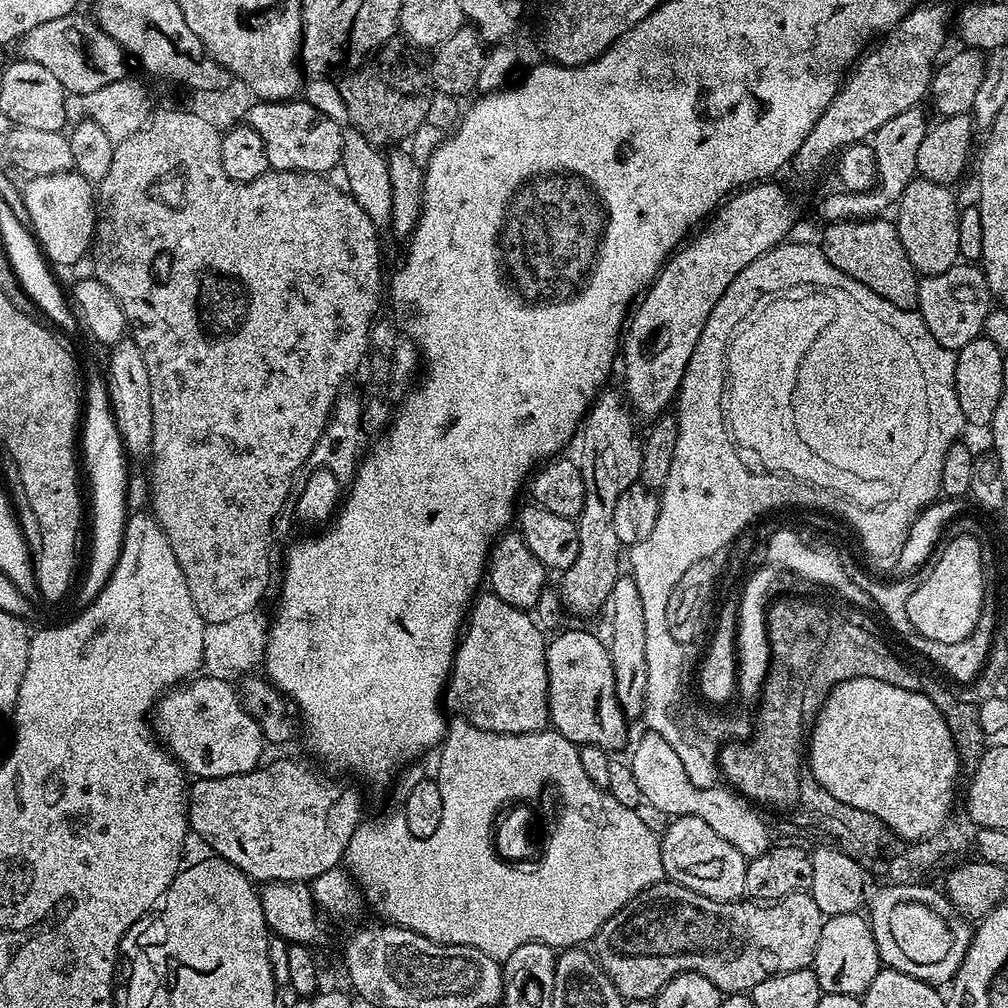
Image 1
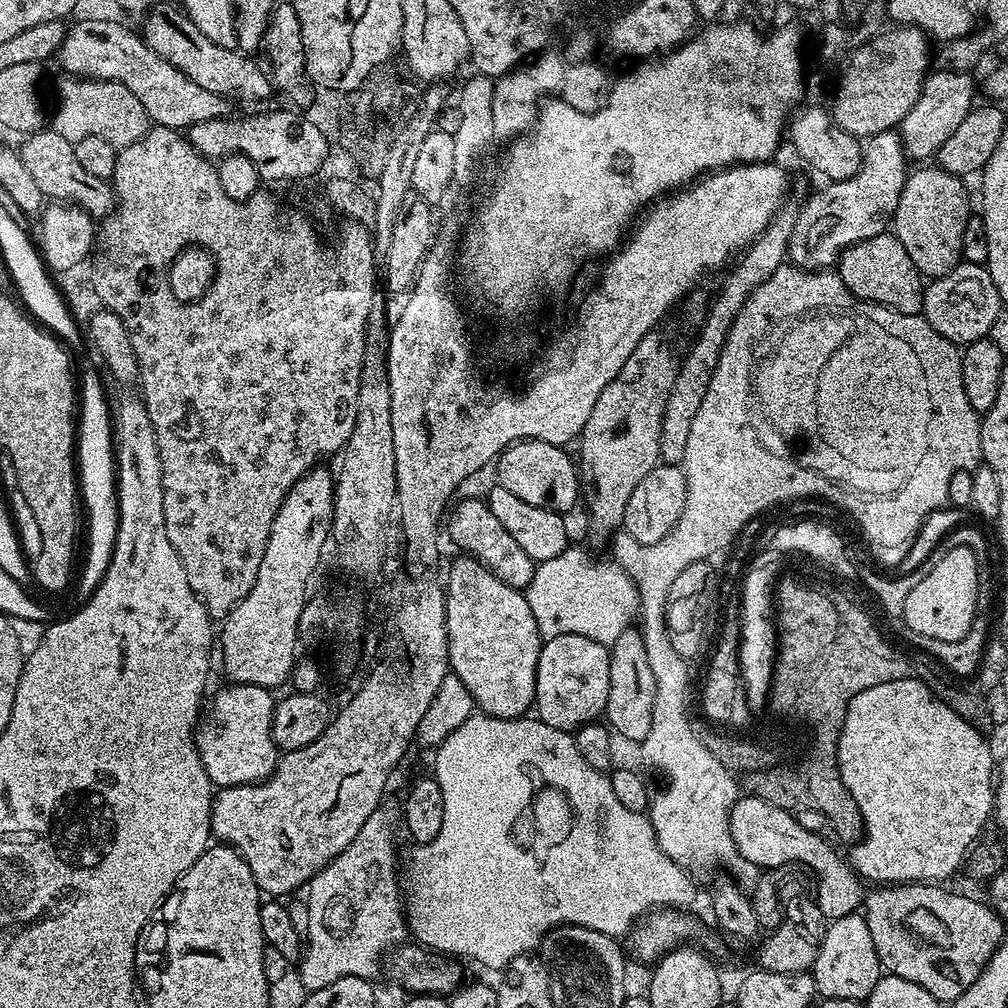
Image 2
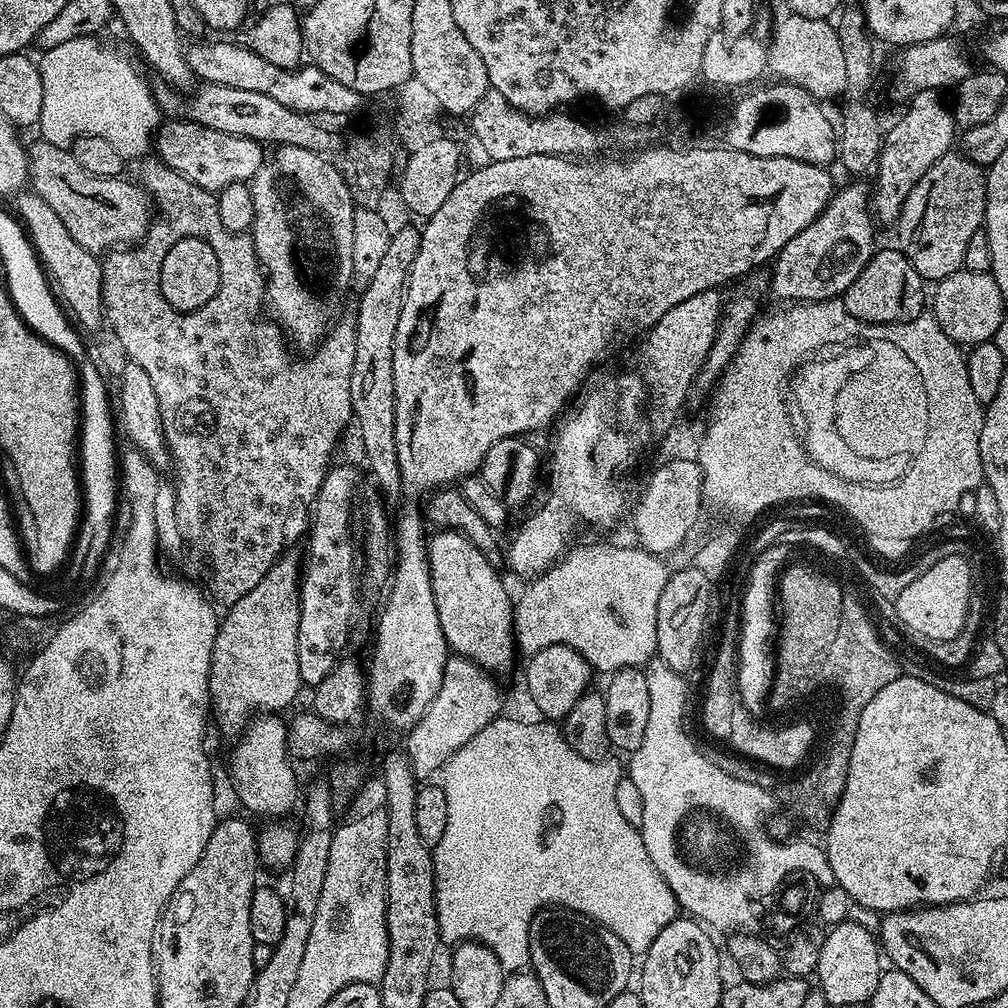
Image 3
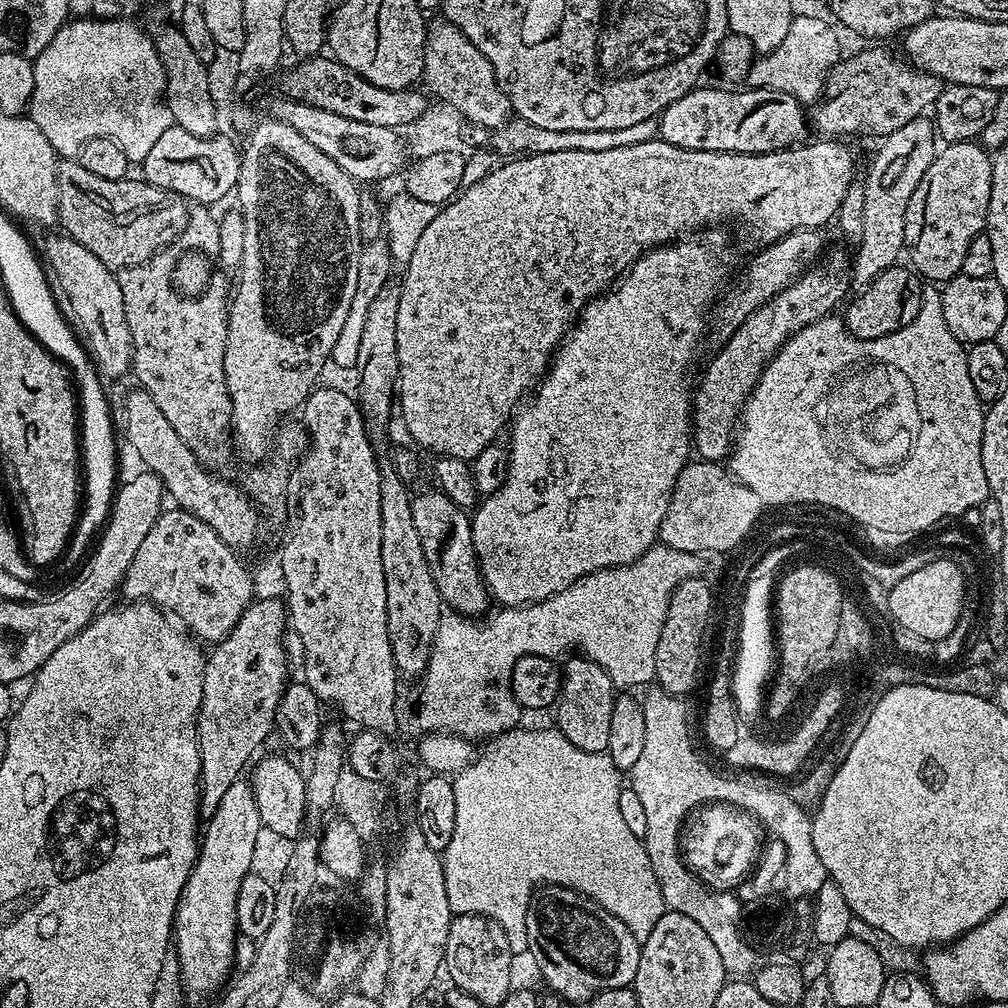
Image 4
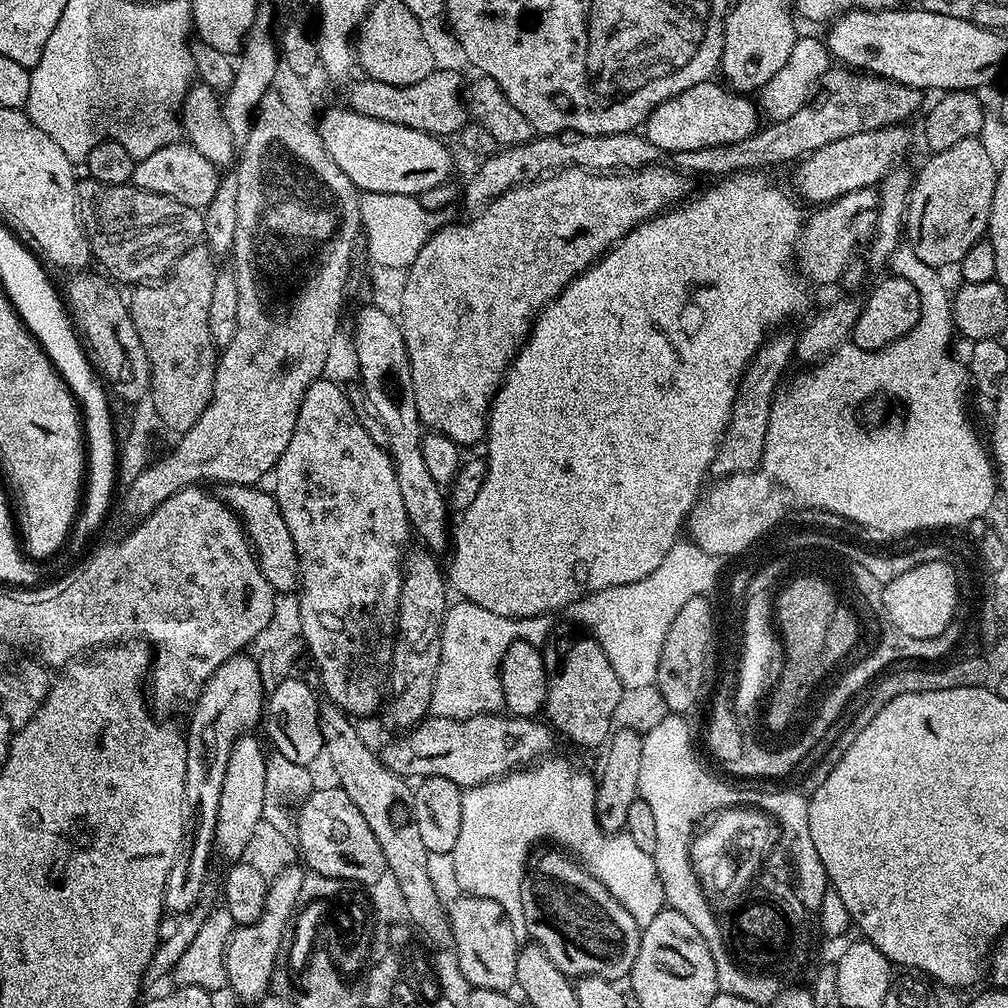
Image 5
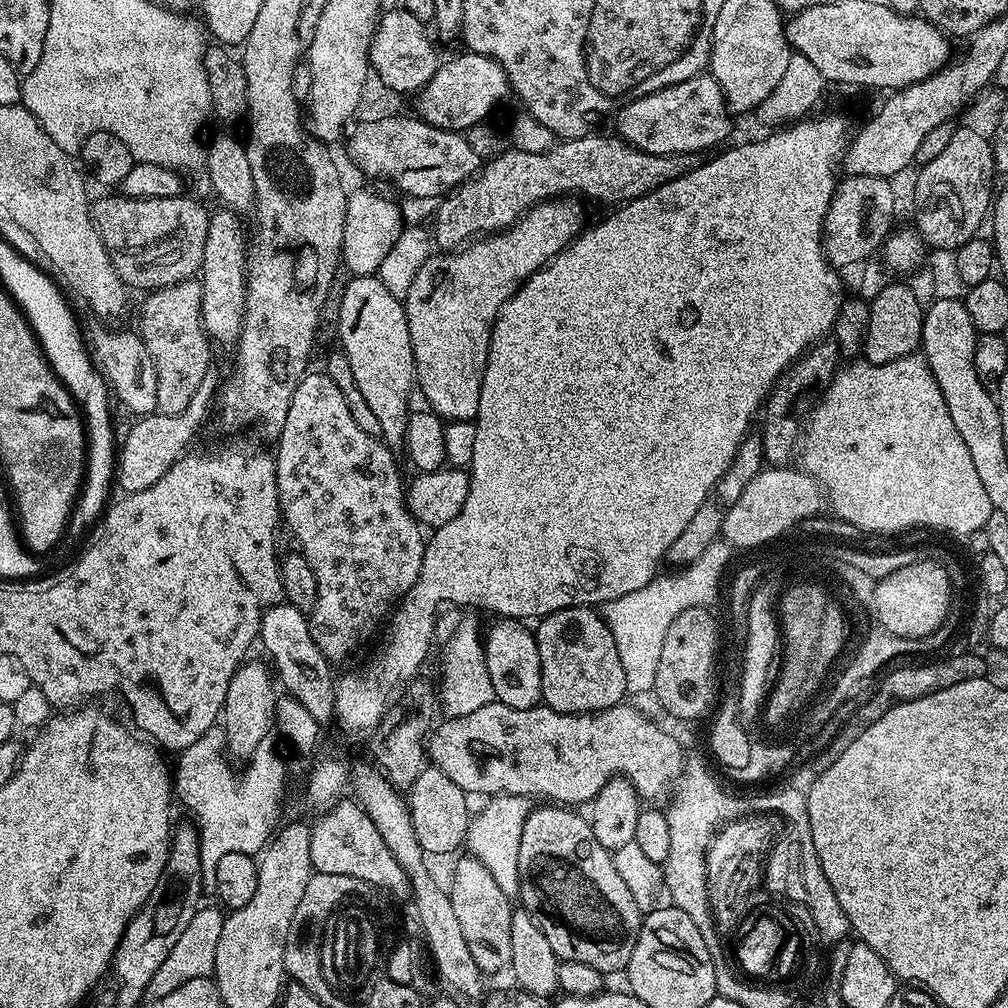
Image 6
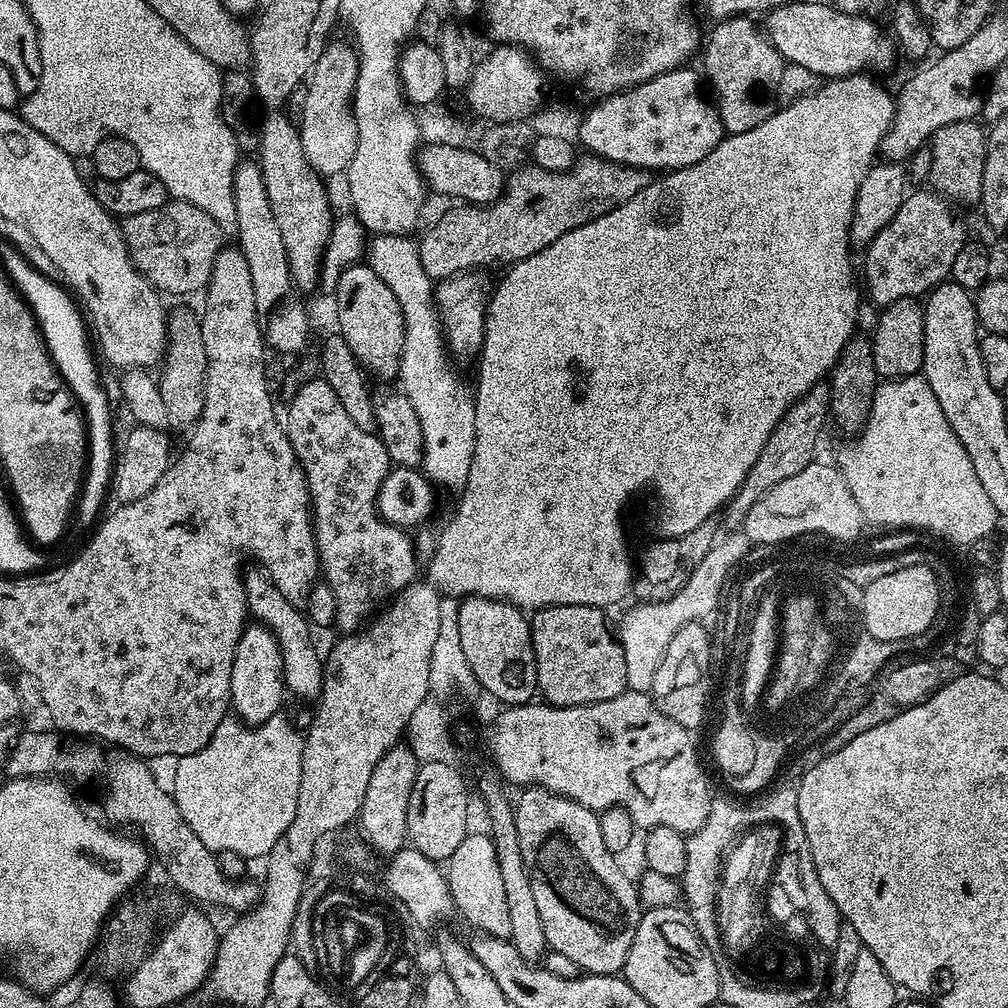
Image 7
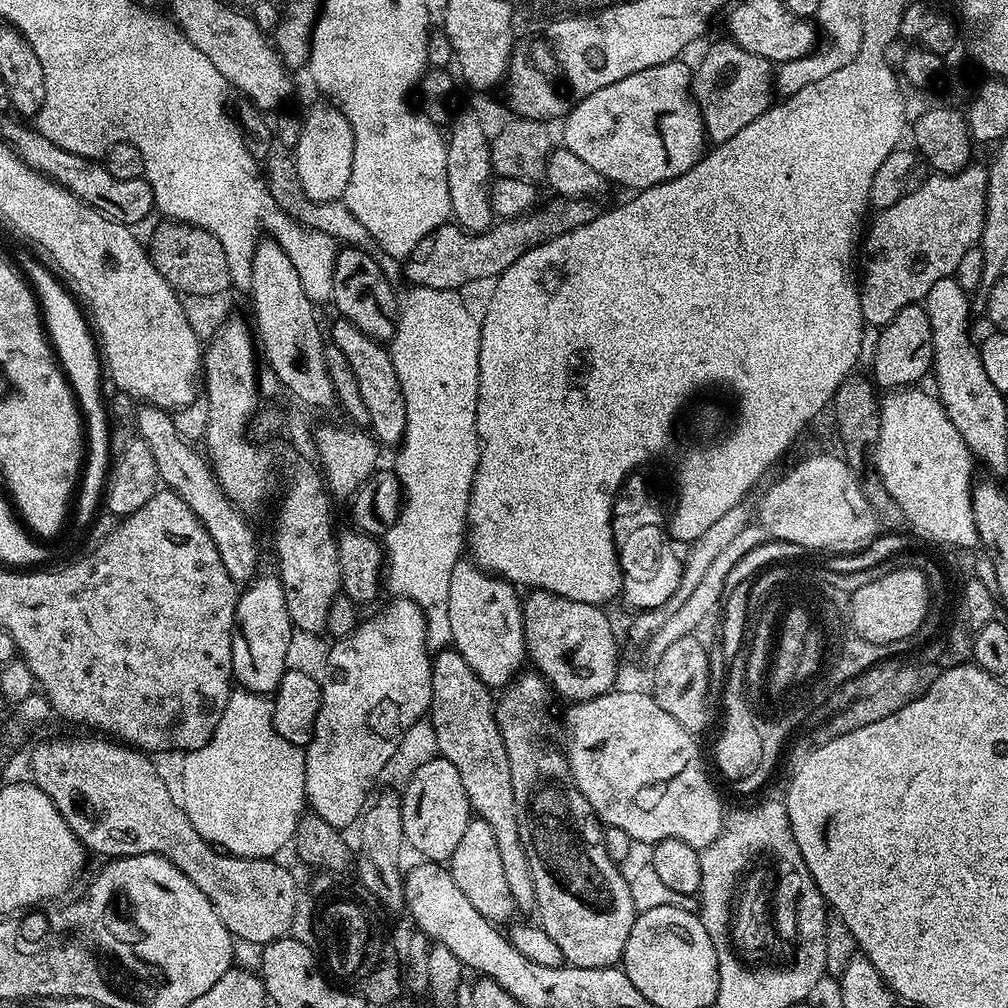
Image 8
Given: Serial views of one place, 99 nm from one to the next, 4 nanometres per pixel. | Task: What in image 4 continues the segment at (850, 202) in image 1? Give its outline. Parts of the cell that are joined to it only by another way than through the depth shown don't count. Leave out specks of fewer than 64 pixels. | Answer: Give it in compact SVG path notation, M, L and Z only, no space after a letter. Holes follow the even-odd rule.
M843 247L825 251L822 259L783 288L770 302L766 302L715 353L704 378L692 398L692 426L694 452L699 459L724 462L734 447L734 433L738 428L740 410L749 394L762 378L764 368L778 354L778 350L798 330L818 322L823 316L837 311L836 303L852 288L852 260ZM841 248L841 249L840 249ZM846 253L848 253L848 256Z

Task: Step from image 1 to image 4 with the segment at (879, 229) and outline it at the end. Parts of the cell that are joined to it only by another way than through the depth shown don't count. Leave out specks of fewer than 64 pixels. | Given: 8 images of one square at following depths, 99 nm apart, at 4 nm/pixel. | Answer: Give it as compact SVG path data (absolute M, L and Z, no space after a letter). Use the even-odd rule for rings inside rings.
M897 266L878 274L872 285L857 296L860 297L849 306L848 313L842 316L848 332L860 339L886 338L902 330L902 326L910 326L910 322L918 318L918 310L924 301L924 288L921 277L911 267Z

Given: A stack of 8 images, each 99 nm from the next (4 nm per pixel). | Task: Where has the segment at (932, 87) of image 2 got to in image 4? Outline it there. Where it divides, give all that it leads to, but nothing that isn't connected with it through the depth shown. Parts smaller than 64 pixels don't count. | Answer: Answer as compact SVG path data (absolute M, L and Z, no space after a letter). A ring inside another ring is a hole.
M927 115L919 116L914 122L906 122L894 134L883 137L879 141L880 149L868 168L868 177L863 177L865 186L865 202L863 203L863 237L859 248L855 249L852 260L852 288L863 290L869 288L887 268L897 267L896 260L905 255L904 239L906 238L906 206L910 206L910 194L918 190L918 182L922 182L922 174L930 170L930 162L934 162L938 151L938 137L935 123Z

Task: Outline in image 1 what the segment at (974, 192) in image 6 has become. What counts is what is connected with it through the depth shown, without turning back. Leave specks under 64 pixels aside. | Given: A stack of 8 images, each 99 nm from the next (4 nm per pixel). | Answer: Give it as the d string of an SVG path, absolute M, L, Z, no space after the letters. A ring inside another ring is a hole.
M917 178L908 183L895 205L894 223L898 238L902 238L902 246L906 246L906 258L910 258L921 277L942 274L961 259L958 250L961 205L956 204L956 196L952 191L947 184L935 184Z

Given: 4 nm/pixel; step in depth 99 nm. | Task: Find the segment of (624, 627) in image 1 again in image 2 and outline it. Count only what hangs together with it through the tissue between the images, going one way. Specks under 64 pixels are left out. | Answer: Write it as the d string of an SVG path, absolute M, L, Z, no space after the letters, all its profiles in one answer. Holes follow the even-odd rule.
M630 626L610 646L610 694L606 702L606 723L617 737L643 742L650 734L650 722L654 722L654 673L646 662L646 646L643 633Z

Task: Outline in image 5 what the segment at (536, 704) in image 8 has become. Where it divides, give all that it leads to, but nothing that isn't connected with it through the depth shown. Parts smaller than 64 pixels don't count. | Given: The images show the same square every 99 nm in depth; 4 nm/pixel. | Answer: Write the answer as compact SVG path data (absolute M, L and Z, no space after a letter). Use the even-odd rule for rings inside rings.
M560 850L544 852L529 863L522 894L524 925L531 943L550 954L550 962L569 978L597 976L623 981L638 958L642 926L598 878L588 873L579 860Z

